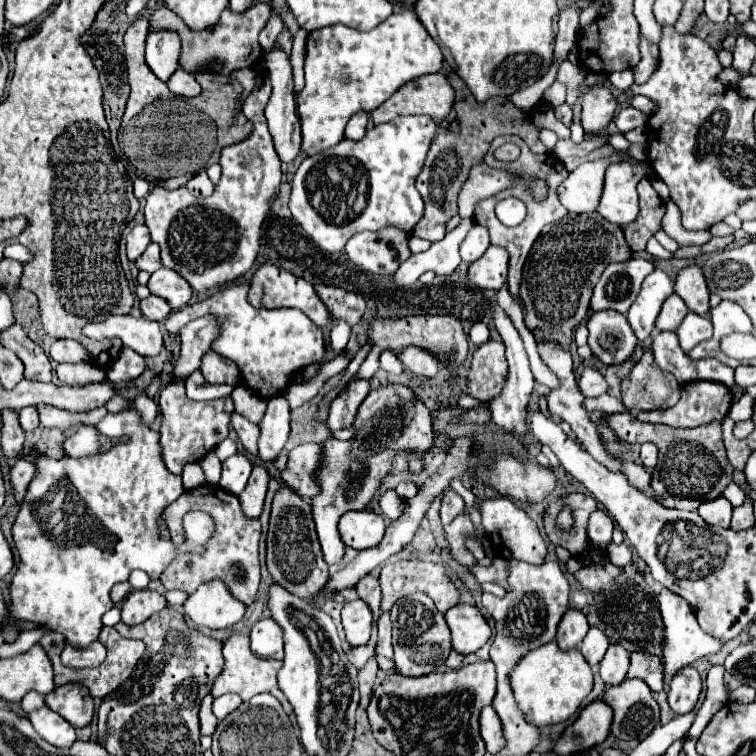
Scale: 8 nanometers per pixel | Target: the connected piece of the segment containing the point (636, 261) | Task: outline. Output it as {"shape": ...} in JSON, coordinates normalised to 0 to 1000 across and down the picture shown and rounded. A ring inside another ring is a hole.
{"shape":[[[836,341],[831,347],[804,349],[791,376],[786,378],[780,407],[786,413],[815,410],[820,415],[828,415],[841,397],[852,368],[862,357],[865,349],[854,341]]]}

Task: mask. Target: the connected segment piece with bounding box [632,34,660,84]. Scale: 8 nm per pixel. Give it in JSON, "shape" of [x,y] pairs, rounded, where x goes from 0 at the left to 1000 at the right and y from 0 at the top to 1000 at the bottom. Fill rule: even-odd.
{"shape":[[[847,45],[847,71],[849,71],[847,82],[836,90],[841,111],[857,108],[857,103],[868,95],[868,87],[870,87],[870,79],[873,79],[870,61],[862,61],[862,56],[849,50],[849,45]]]}

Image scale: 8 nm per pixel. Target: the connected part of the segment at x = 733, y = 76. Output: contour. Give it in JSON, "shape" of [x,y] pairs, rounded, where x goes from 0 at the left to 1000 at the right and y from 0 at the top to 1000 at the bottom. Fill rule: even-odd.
{"shape":[[[958,90],[952,98],[950,98],[950,106],[958,111],[958,114],[971,114],[974,116],[974,111],[976,111],[976,106],[979,106],[979,98],[974,95],[974,93],[968,93],[968,90]]]}

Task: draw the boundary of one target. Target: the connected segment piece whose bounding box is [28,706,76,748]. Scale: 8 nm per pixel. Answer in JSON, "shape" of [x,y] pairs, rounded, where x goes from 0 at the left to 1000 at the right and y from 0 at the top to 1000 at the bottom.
{"shape":[[[61,934],[42,942],[37,950],[40,950],[45,966],[69,987],[90,989],[90,987],[95,987],[95,981],[101,981],[101,966],[79,944],[69,942]]]}

